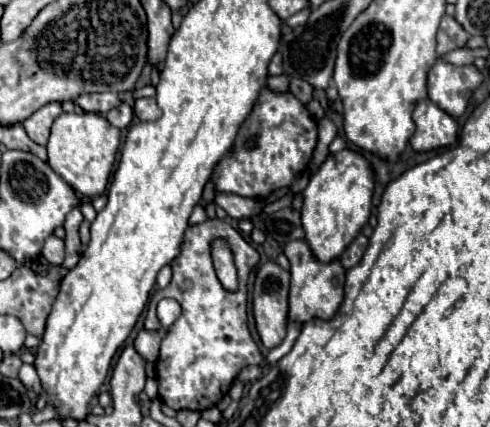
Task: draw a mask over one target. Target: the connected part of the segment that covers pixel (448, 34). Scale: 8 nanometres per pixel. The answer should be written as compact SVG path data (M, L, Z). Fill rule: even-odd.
M444 15L442 17L442 23L440 23L440 29L438 29L438 55L444 55L448 51L454 51L454 49L464 49L466 43L470 41L470 33L450 15Z

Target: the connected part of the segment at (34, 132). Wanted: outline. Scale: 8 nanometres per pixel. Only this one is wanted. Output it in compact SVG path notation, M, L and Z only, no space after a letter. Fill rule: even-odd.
M48 103L48 105L40 107L36 113L32 113L28 119L22 121L28 137L38 145L46 145L48 135L50 135L50 127L60 113L62 113L60 103Z

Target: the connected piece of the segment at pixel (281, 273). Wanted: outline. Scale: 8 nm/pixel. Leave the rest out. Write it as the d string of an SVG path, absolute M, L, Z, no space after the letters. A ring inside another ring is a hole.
M278 263L260 265L252 291L252 313L264 347L272 349L286 337L290 273Z

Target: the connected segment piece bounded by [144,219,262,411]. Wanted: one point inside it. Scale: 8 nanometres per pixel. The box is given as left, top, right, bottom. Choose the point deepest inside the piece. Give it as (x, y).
(202, 353)

